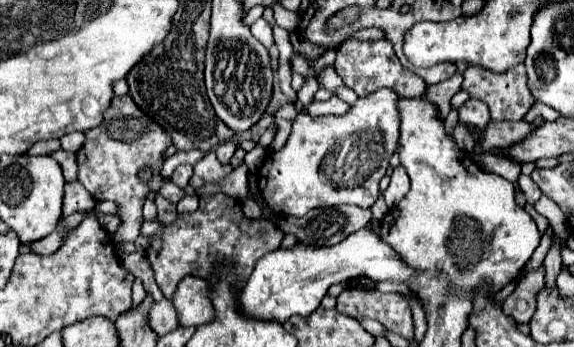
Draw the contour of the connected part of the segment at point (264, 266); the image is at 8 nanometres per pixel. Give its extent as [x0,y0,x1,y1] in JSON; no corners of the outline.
[238,229,416,323]

